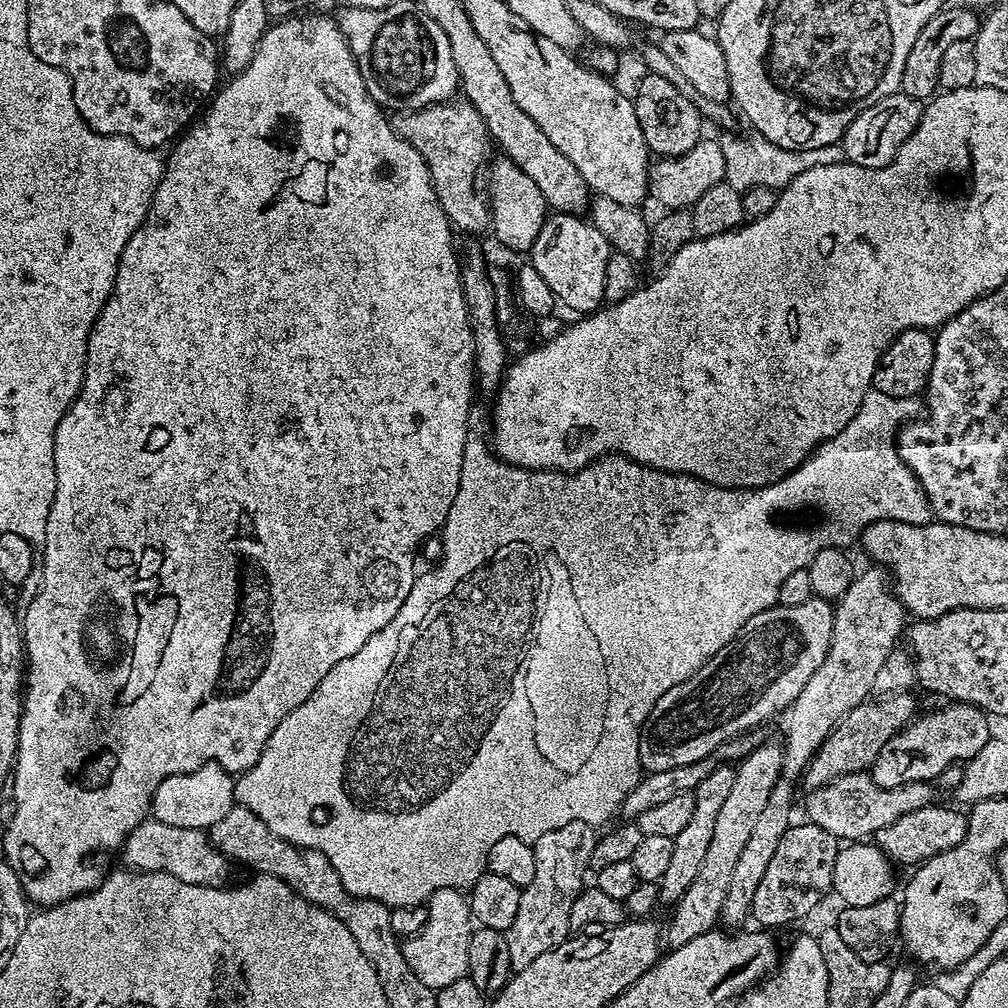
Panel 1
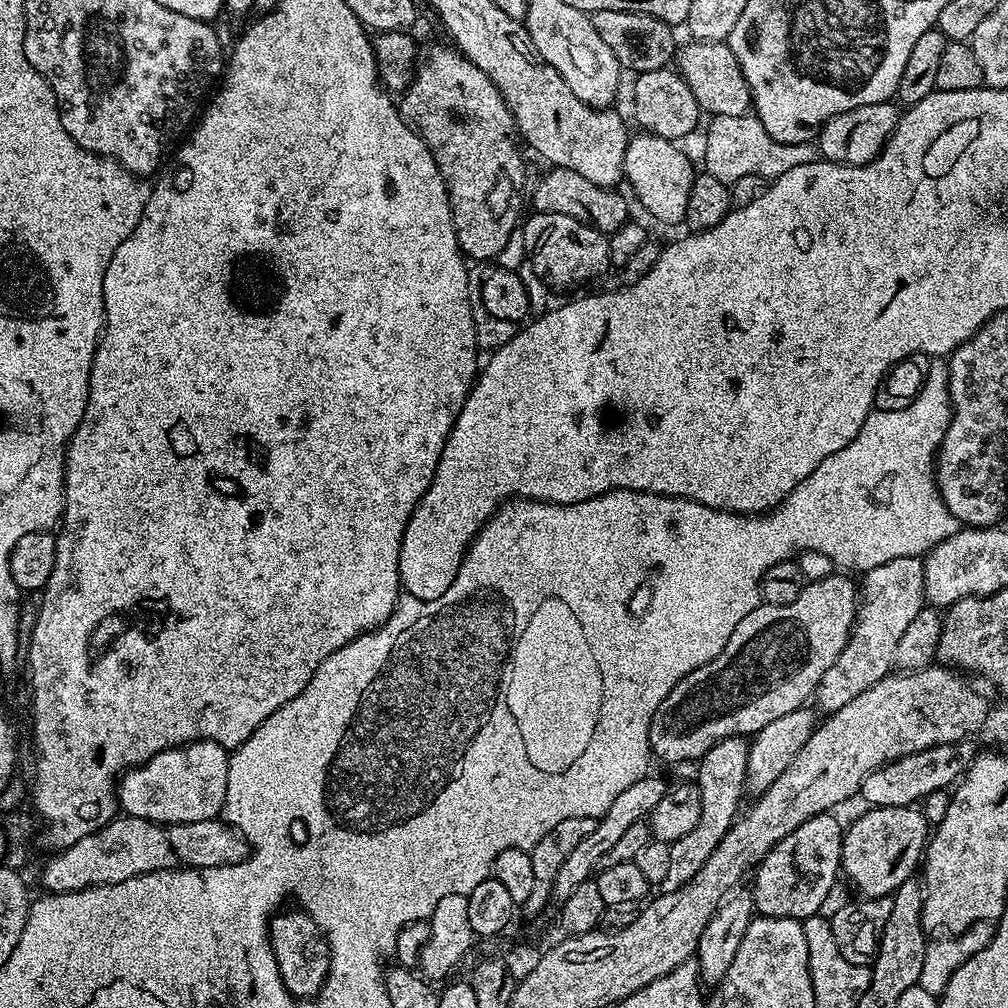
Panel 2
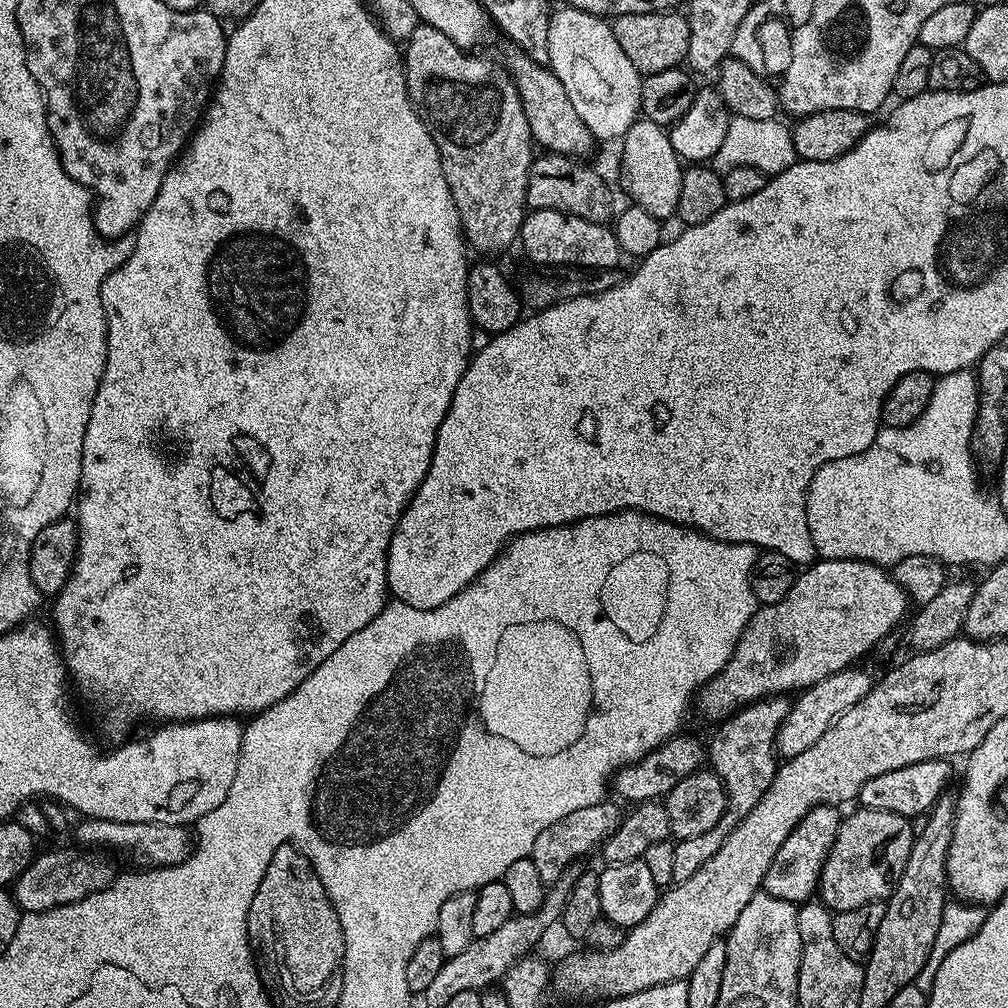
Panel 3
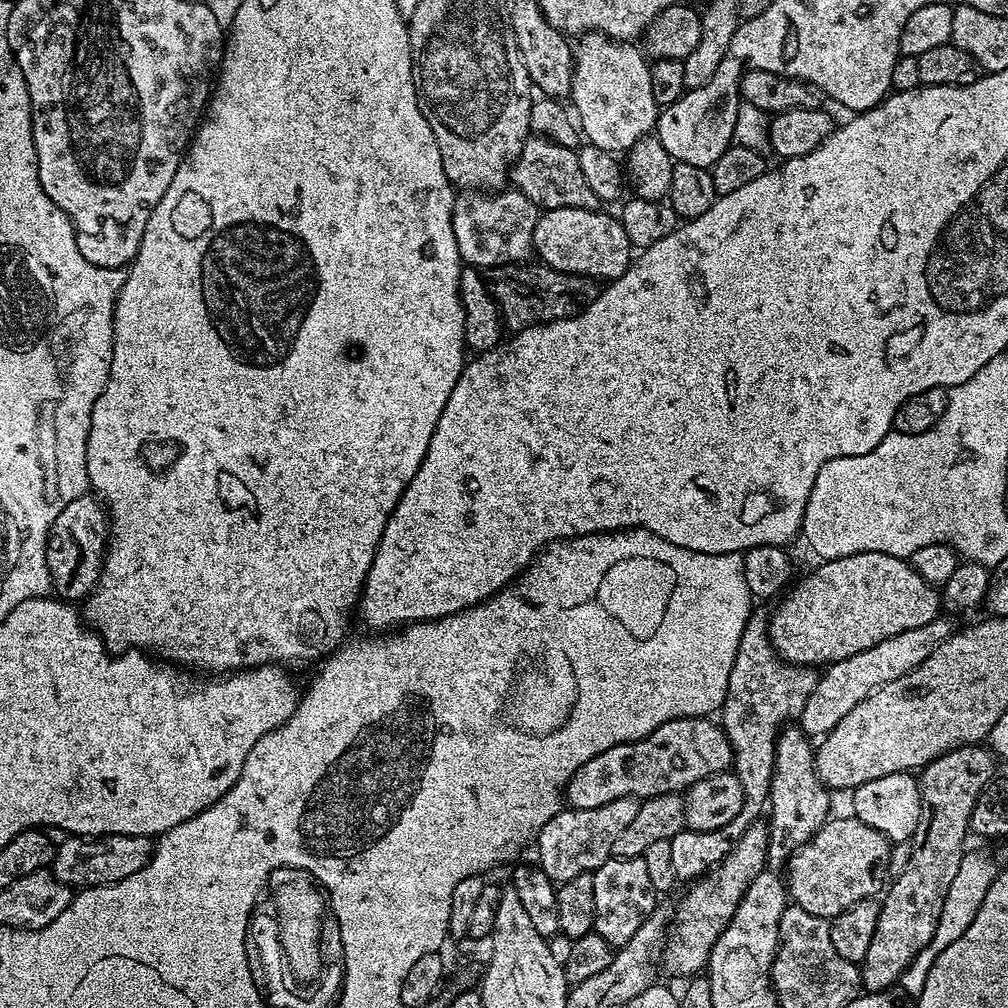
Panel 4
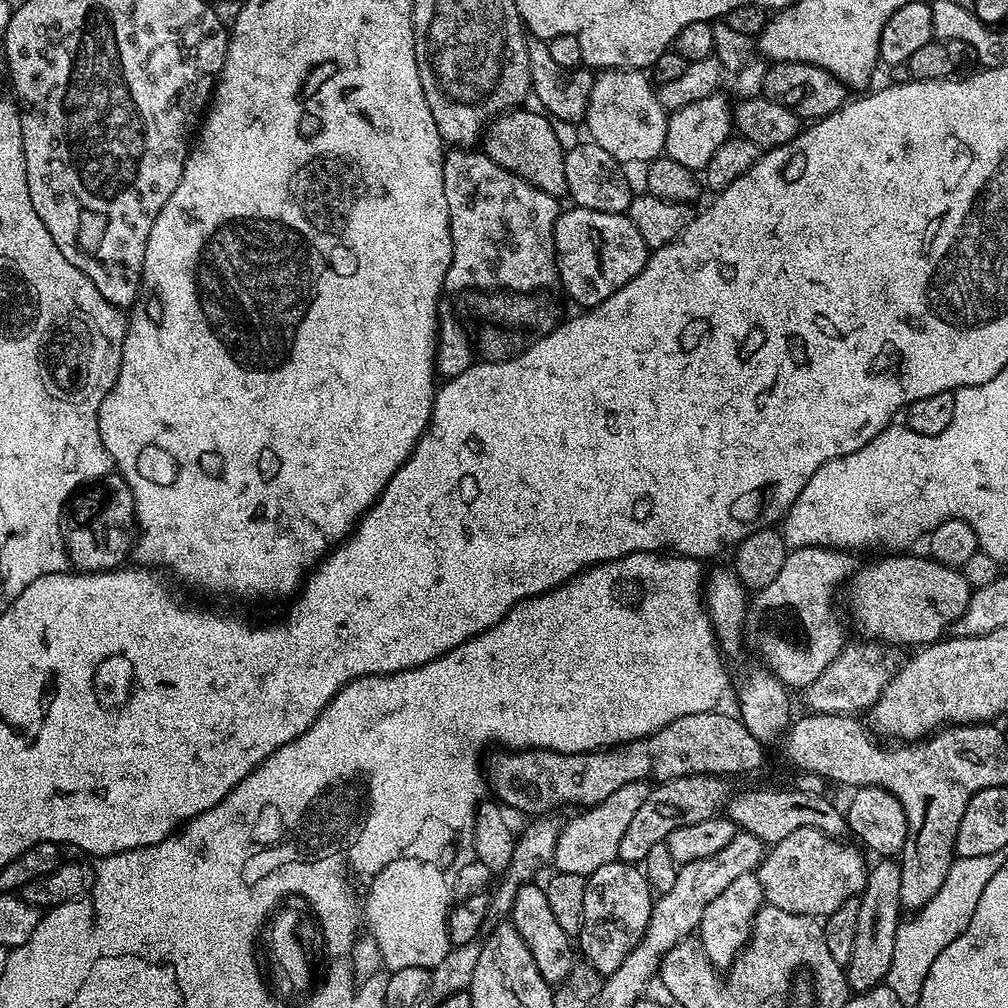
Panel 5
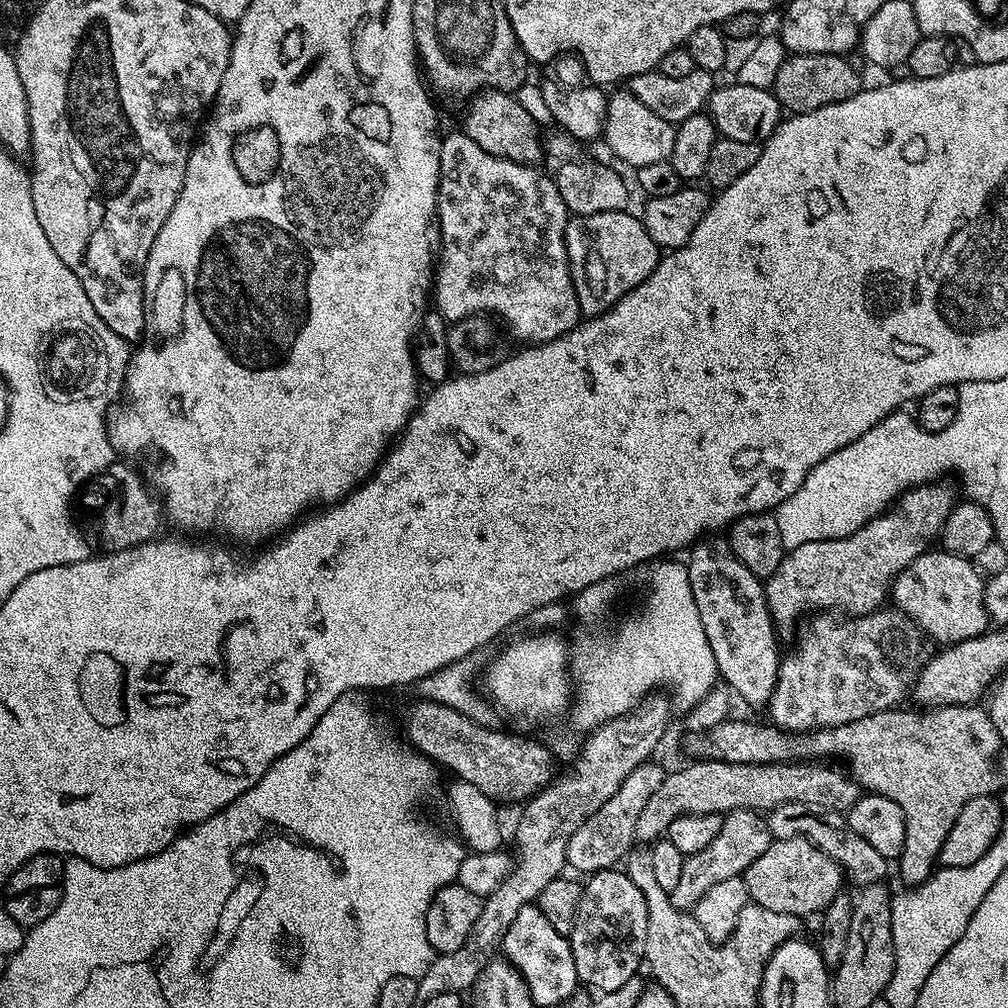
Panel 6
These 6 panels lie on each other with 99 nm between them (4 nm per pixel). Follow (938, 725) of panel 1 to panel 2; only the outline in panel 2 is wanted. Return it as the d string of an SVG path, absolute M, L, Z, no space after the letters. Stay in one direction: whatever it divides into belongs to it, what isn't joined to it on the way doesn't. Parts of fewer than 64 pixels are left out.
M971 739L960 740L956 744L934 746L891 760L865 778L858 793L859 799L864 799L865 805L874 808L915 805L924 796L947 789L963 777L973 758L978 755L978 748L972 743Z

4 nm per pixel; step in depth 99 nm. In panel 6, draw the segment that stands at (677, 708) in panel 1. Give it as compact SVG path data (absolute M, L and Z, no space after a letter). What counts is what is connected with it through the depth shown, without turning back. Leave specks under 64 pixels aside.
M925 550L920 553L918 559L910 562L908 568L904 568L898 573L896 579L892 581L890 596L895 607L899 608L901 612L905 612L925 637L933 636L940 646L951 646L975 636L983 636L985 632L989 631L990 621L984 605L985 583L985 577L981 576L980 571L976 569L969 557L955 556L943 550L937 550L937 552Z

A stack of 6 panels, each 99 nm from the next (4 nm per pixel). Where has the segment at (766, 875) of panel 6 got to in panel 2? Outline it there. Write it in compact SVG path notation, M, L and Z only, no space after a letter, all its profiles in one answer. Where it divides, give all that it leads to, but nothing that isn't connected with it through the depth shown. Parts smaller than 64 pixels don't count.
M916 806L869 807L852 825L847 825L842 846L843 875L856 884L861 897L892 896L902 882L913 879L921 867L930 825Z

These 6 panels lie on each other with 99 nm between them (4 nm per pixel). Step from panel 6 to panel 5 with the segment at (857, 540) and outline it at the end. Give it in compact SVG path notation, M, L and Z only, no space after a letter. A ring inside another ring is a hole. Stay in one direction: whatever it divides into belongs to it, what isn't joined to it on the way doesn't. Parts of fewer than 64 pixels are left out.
M805 546L792 548L788 553L786 562L782 562L782 571L774 577L774 582L767 586L755 589L748 606L748 619L746 621L746 636L756 647L756 652L764 656L763 663L782 681L784 687L789 690L803 690L809 688L838 658L838 654L844 649L846 637L844 628L839 624L840 612L836 609L836 591L841 591L842 586L856 575L858 563L851 551L837 550L835 548L818 548ZM788 620L796 620L796 632Z

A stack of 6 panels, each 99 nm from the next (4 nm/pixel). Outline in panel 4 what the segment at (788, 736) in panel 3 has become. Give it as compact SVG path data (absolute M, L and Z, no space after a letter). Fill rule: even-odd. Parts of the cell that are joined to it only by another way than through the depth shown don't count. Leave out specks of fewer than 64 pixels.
M941 614L936 617L934 622L926 622L926 626L914 626L914 630L902 630L902 634L894 634L894 638L882 638L878 646L870 646L870 650L862 650L862 654L850 654L850 658L839 660L833 664L827 665L820 672L820 681L818 686L814 686L814 694L806 698L806 706L802 714L798 717L798 726L804 731L808 738L823 738L827 736L862 698L874 694L886 682L894 682L894 678L902 678L902 674L910 674L938 646L942 646L957 631L958 624L955 619ZM948 619L948 620L947 620Z

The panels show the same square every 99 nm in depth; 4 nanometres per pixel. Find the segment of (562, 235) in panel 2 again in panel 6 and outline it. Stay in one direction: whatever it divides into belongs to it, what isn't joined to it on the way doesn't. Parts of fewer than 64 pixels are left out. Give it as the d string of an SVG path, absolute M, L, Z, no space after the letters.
M631 211L603 212L589 216L572 216L564 231L568 265L572 275L572 284L576 287L576 297L580 303L581 313L589 317L607 312L630 290L634 290L654 271L662 259L661 249L646 234L643 219L631 216Z

